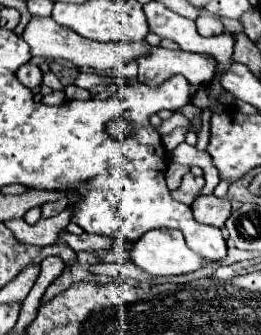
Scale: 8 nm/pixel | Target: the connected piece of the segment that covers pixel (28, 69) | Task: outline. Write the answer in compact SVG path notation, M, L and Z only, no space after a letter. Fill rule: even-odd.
M32 63L22 65L16 75L18 75L18 81L24 87L28 87L28 89L34 89L34 87L40 87L42 85L42 71L36 65L32 65Z

